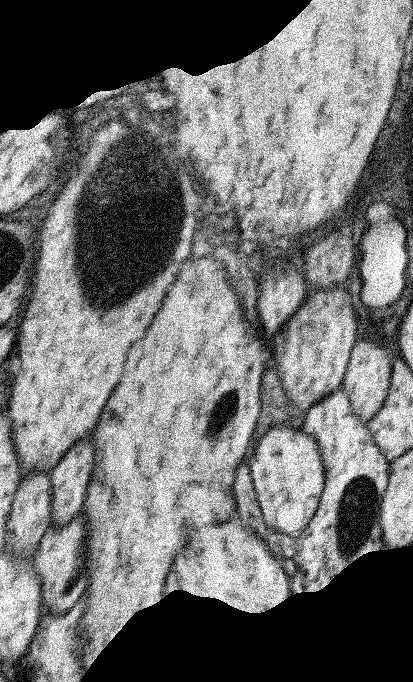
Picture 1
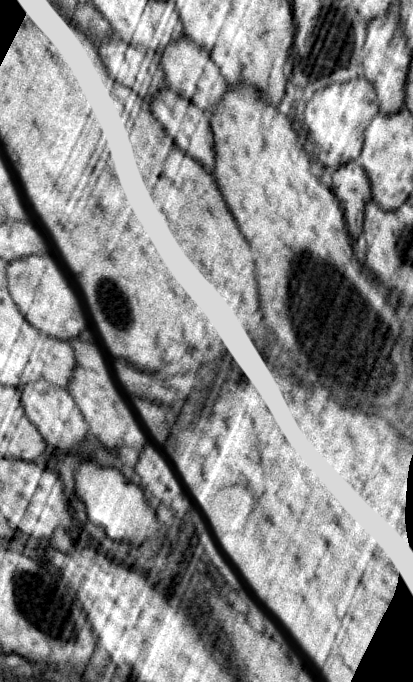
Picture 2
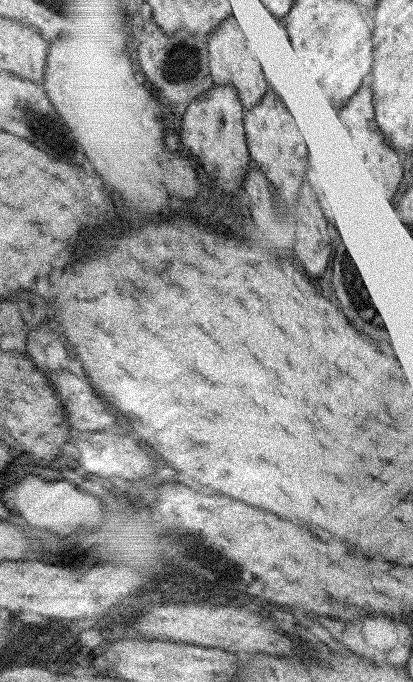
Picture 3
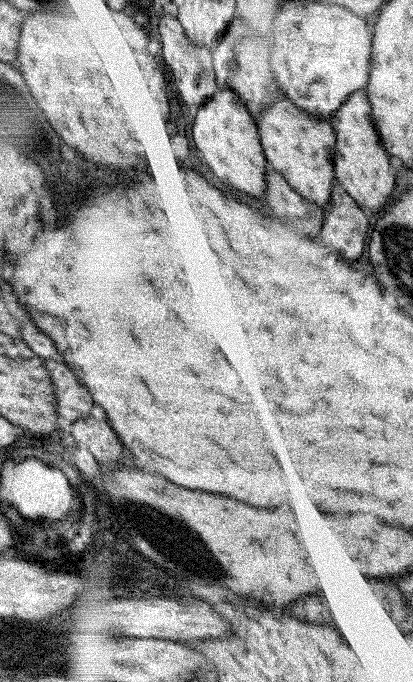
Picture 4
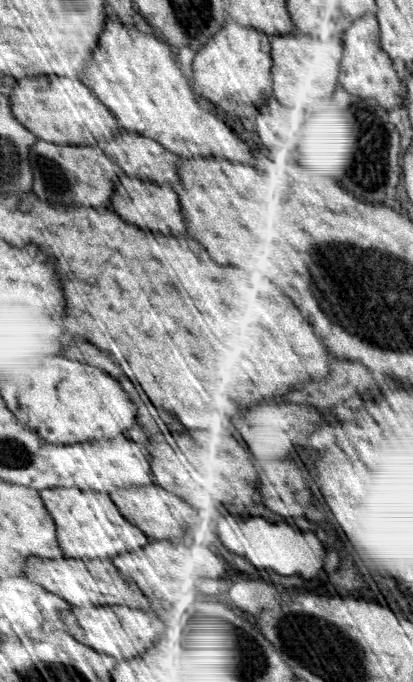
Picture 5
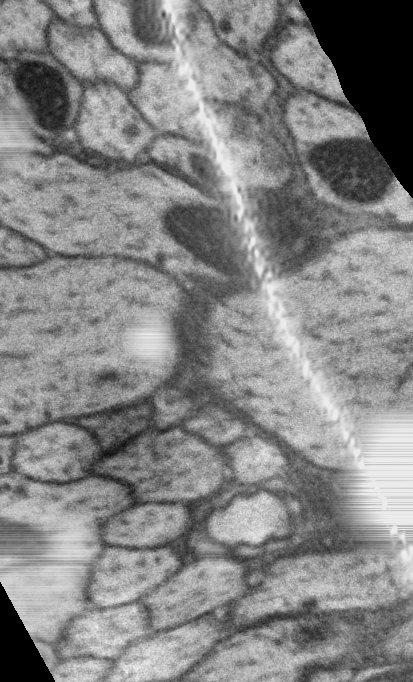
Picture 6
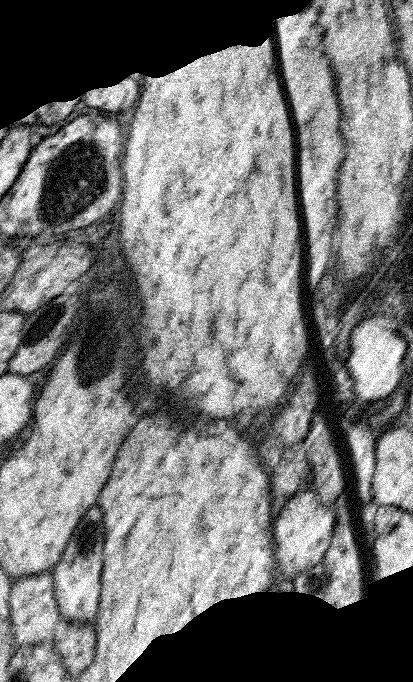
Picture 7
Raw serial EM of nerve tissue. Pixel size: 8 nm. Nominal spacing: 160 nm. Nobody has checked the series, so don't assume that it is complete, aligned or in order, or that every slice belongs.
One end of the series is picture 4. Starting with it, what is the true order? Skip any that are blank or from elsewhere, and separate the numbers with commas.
4, 3, 7, 6, 2, 1, 5

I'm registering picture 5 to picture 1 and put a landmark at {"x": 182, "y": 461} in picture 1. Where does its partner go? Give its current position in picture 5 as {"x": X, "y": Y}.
{"x": 107, "y": 300}

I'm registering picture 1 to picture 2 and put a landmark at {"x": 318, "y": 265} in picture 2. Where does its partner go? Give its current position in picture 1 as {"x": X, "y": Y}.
{"x": 84, "y": 319}

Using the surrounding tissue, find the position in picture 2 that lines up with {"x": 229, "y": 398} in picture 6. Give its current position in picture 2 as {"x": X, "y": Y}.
{"x": 153, "y": 398}

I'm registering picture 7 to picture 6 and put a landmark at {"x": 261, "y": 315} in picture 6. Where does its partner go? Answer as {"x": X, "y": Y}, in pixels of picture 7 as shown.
{"x": 193, "y": 284}

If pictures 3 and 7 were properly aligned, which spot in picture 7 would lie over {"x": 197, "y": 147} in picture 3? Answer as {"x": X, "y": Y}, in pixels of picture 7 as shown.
{"x": 32, "y": 422}

